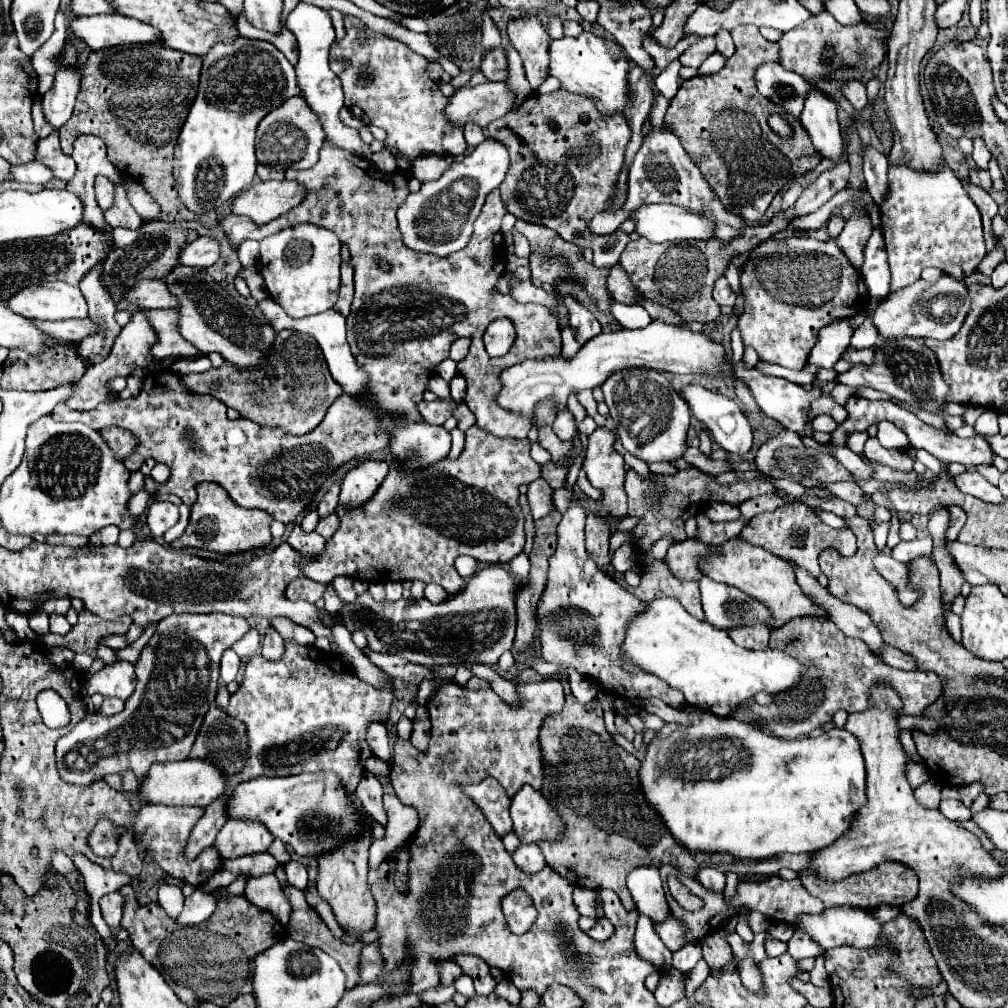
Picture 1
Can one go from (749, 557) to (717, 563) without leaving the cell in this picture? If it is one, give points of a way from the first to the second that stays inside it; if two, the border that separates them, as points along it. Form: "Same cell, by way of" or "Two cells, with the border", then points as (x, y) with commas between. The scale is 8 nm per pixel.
Same cell, by way of (733, 566)

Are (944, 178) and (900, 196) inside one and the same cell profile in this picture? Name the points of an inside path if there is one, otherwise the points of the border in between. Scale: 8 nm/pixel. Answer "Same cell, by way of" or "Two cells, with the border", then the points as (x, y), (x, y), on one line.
Same cell, by way of (921, 192)

